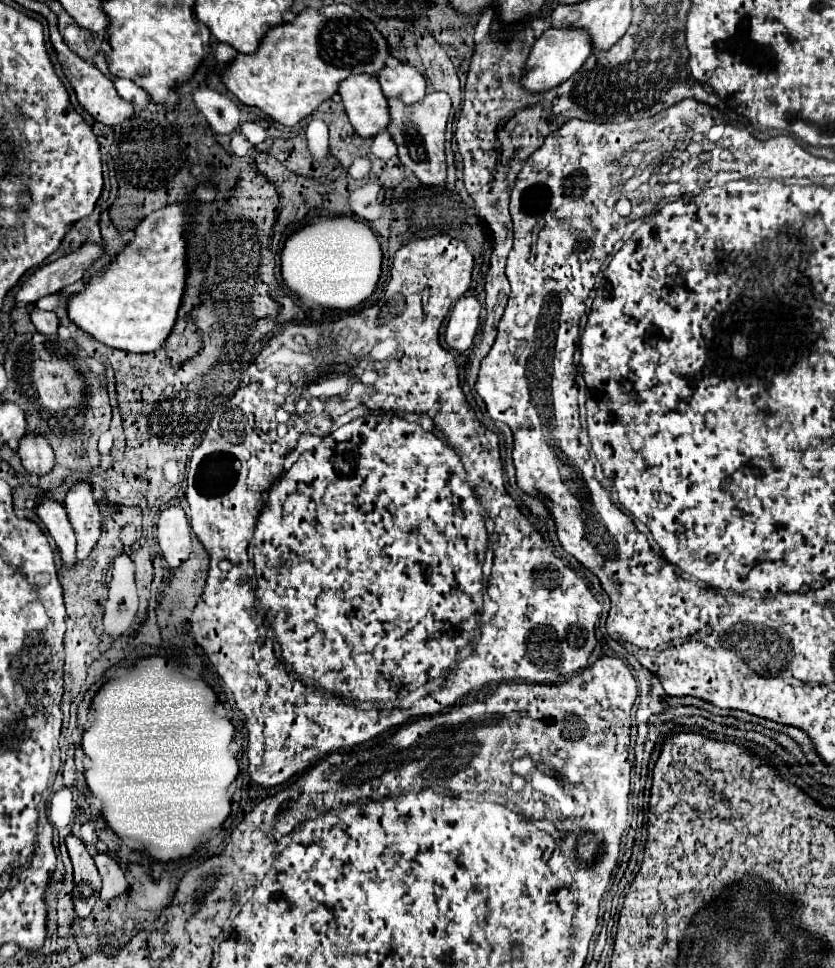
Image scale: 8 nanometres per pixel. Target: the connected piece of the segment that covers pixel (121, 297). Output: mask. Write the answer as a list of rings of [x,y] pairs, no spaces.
[[[167,205],[159,211],[147,215],[137,227],[133,239],[125,245],[125,249],[97,275],[93,275],[85,289],[67,297],[67,315],[71,323],[79,329],[95,337],[99,343],[105,343],[113,349],[123,349],[129,353],[151,353],[163,345],[169,337],[177,311],[181,305],[181,297],[185,291],[185,223],[187,215],[183,205]]]

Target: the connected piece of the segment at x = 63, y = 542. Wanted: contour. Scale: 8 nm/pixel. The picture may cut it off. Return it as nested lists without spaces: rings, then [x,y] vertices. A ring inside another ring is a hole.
[[[41,497],[35,505],[35,511],[37,511],[39,519],[43,521],[43,525],[47,527],[49,535],[55,539],[65,567],[71,567],[77,561],[75,533],[69,523],[69,517],[65,513],[65,507],[59,501],[55,501],[53,497]]]

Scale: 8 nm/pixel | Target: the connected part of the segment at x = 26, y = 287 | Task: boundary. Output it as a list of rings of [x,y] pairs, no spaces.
[[[87,243],[79,251],[67,255],[67,257],[61,257],[49,265],[39,267],[21,285],[19,293],[13,297],[15,307],[19,307],[21,303],[35,303],[41,297],[51,295],[51,293],[59,293],[67,285],[73,285],[75,281],[83,279],[85,269],[91,267],[91,263],[97,257],[101,257],[101,247]]]

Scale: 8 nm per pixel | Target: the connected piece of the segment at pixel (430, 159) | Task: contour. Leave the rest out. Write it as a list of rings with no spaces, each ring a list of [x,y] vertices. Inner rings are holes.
[[[429,91],[417,103],[403,103],[401,99],[389,99],[389,125],[393,141],[397,143],[397,155],[403,167],[411,169],[425,185],[445,187],[445,125],[451,111],[451,99],[445,93]]]

